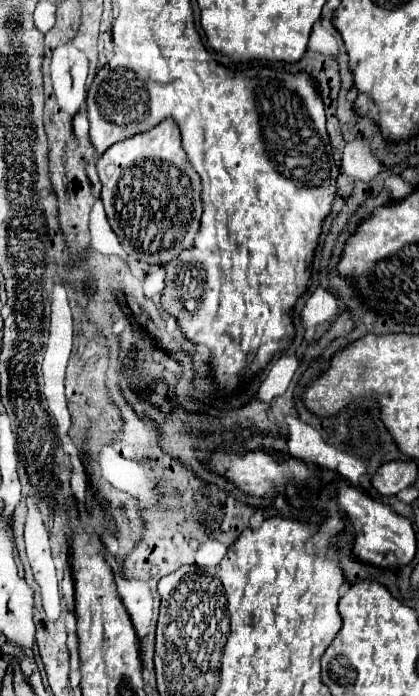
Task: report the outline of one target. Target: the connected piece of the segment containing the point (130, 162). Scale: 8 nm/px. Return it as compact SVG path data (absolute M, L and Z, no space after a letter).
M172 118L162 120L148 132L138 132L122 142L112 144L98 160L98 176L102 182L102 202L108 222L120 238L126 254L148 264L164 264L176 258L182 250L194 246L194 238L202 216L202 184L200 176L190 166L190 160L180 144L180 130Z

